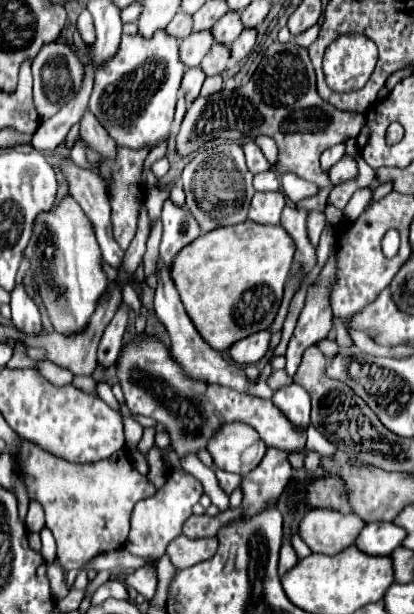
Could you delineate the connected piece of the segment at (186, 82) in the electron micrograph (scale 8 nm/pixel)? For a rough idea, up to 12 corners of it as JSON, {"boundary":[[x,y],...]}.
{"boundary":[[202,67],[186,69],[182,91],[188,105],[200,95]]}

